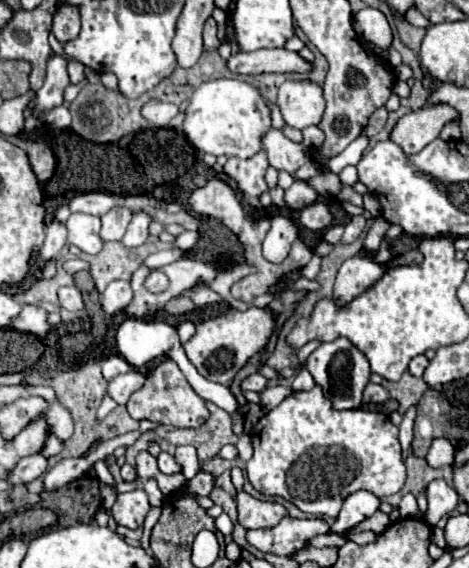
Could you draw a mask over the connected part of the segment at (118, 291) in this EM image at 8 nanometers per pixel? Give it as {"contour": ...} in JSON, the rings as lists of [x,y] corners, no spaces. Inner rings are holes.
{"contour":[[[114,280],[114,282],[110,282],[110,284],[106,286],[100,304],[102,304],[104,312],[106,312],[108,316],[112,316],[114,312],[126,308],[126,306],[130,304],[130,300],[132,300],[130,282],[126,282],[126,280]]]}

